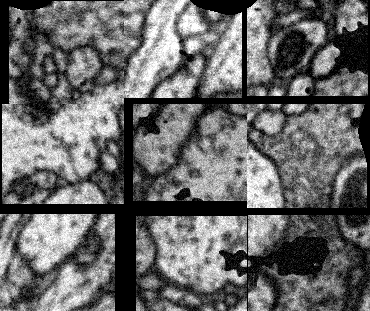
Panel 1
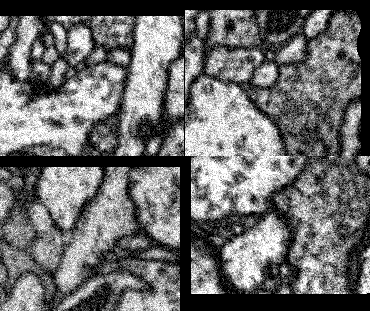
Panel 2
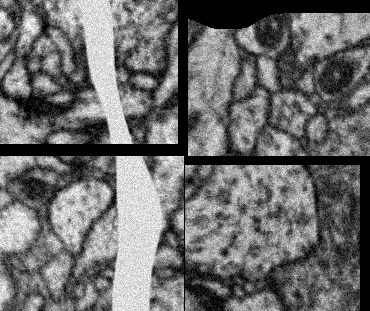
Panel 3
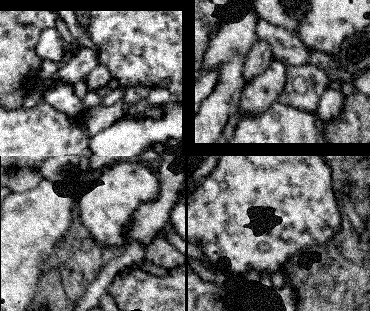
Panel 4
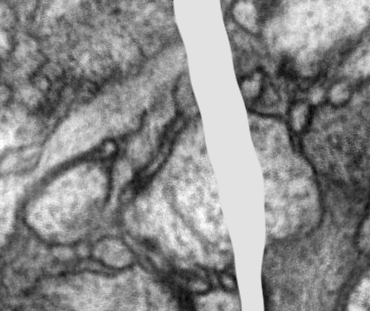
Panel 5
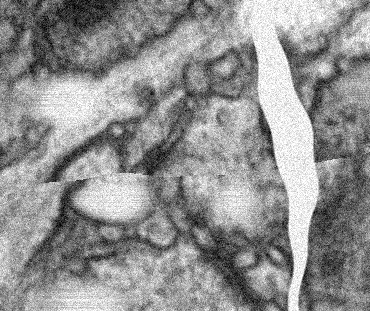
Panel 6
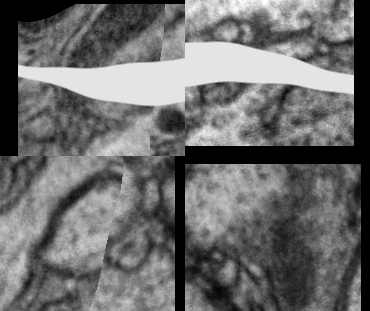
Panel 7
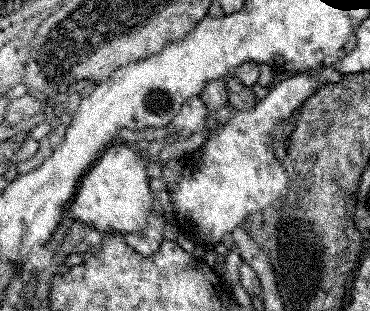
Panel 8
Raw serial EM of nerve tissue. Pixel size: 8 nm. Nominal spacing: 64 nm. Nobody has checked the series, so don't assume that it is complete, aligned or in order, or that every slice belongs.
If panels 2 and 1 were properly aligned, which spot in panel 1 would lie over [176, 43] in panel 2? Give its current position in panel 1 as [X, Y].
[172, 65]

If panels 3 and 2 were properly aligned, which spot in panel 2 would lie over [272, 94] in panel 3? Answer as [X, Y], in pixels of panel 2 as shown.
[210, 46]

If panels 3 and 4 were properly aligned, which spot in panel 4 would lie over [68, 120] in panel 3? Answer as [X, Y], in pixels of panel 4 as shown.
[113, 126]

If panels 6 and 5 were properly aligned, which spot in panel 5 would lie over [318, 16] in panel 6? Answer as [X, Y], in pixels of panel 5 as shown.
[326, 40]

